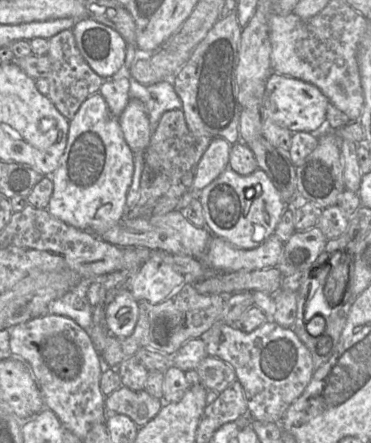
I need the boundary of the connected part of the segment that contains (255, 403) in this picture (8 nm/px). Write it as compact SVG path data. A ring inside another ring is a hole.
M266 321L255 330L245 333L226 323L215 323L200 337L205 345L207 355L217 357L230 364L241 383L247 402L250 419L261 422L280 423L285 411L303 393L309 384L315 367L308 348L298 338L292 328L282 327L273 321Z

